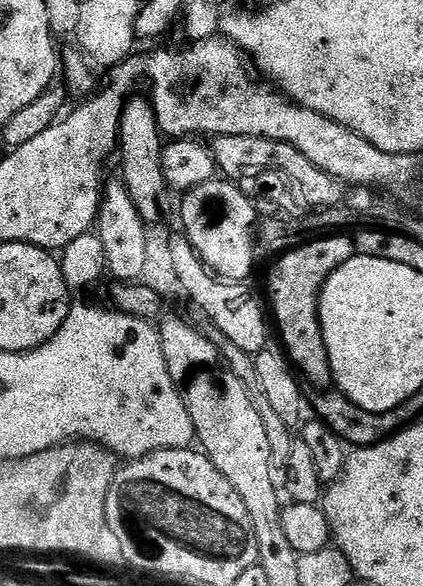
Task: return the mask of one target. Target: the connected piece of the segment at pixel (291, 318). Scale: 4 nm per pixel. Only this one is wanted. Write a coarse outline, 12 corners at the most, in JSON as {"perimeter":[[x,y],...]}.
{"perimeter":[[323,234],[275,260],[269,312],[304,381],[332,387],[319,321],[325,282],[356,256]]}

